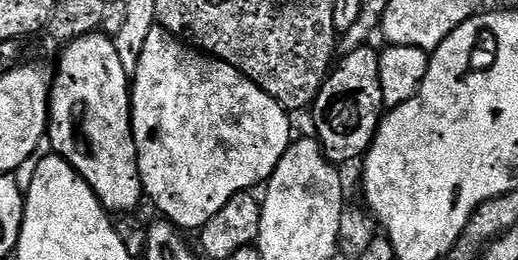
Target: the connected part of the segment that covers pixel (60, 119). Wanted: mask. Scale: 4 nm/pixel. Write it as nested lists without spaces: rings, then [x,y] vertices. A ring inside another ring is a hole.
[[[104,32],[95,34],[87,34],[78,40],[67,43],[63,47],[64,55],[60,58],[60,67],[57,68],[56,74],[54,70],[54,79],[50,84],[50,97],[48,100],[48,132],[47,136],[52,141],[52,148],[61,158],[65,158],[70,165],[74,167],[84,179],[88,181],[88,186],[100,198],[100,202],[104,205],[105,210],[115,212],[132,212],[137,209],[135,207],[141,201],[145,201],[144,182],[140,179],[140,165],[138,164],[138,156],[136,155],[136,141],[132,135],[132,92],[130,89],[130,72],[122,64],[122,56],[118,54],[118,48],[115,41],[111,37],[108,38]]]

